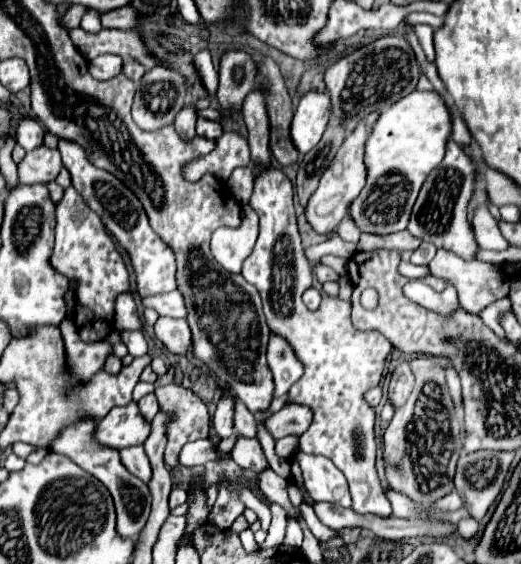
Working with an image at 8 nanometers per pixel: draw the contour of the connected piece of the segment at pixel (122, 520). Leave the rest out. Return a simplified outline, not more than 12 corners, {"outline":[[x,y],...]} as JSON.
{"outline":[[79,418],[51,442],[101,480],[117,508],[117,532],[137,538],[151,512],[143,480],[119,450],[93,438],[99,420]]}

